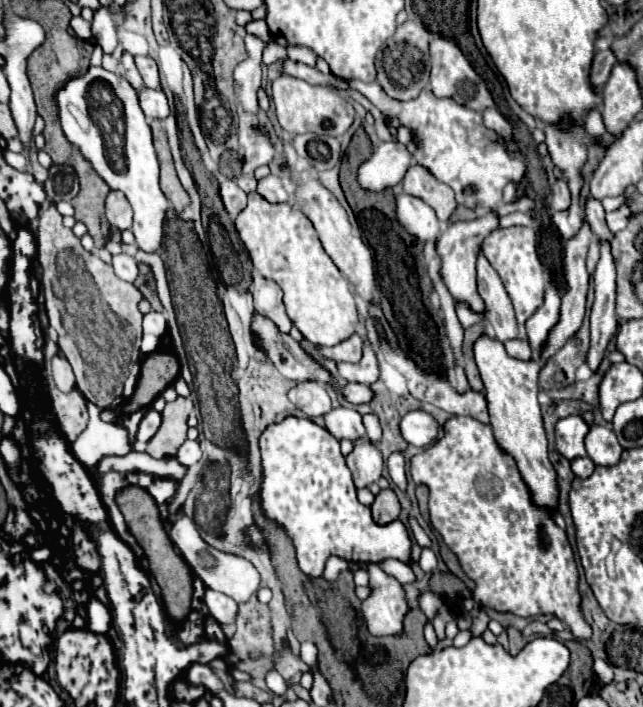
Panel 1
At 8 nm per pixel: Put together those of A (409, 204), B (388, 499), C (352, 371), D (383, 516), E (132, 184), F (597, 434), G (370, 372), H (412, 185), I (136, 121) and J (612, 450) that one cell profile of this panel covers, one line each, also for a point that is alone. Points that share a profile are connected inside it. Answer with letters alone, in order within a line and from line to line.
A
B D
C G
E I
F J
H

